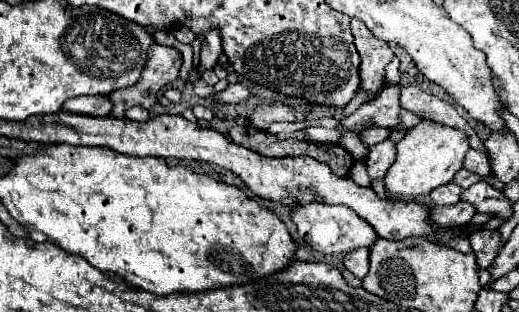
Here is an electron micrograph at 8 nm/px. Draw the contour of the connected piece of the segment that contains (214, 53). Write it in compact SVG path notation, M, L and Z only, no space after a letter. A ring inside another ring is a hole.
M206 31L204 41L202 41L202 51L200 51L200 63L198 63L198 73L212 69L218 63L218 57L222 55L222 37L220 31Z

